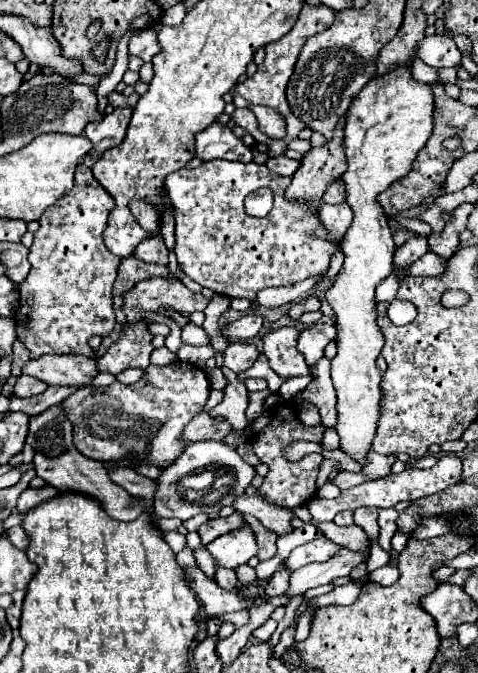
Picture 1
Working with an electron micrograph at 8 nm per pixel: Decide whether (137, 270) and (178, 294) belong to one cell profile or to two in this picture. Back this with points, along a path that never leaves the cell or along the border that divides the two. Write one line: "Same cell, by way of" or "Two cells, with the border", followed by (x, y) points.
Two cells, with the border (123, 295), (144, 279), (155, 276), (174, 277)

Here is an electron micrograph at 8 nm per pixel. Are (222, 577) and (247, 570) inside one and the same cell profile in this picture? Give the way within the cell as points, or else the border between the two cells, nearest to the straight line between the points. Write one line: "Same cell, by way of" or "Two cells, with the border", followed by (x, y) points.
Two cells, with the border (235, 570), (236, 575), (238, 576), (238, 581), (240, 581), (240, 583), (243, 586)

